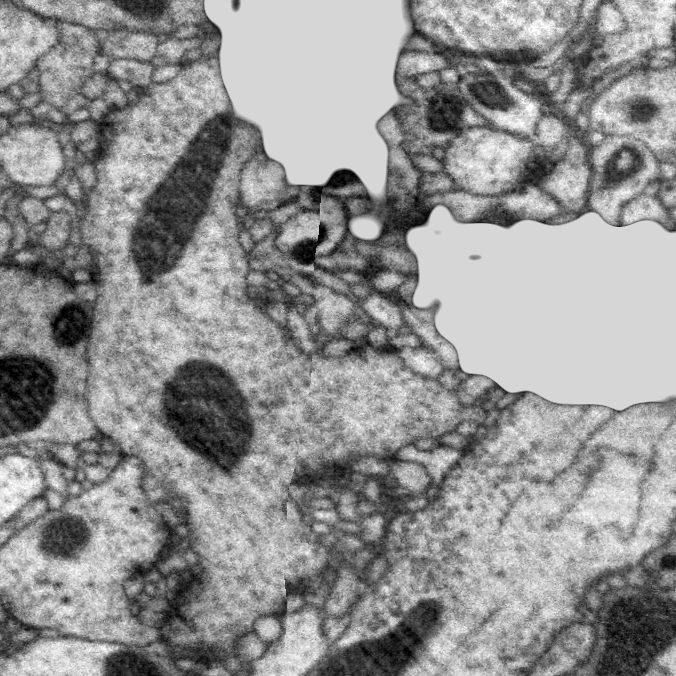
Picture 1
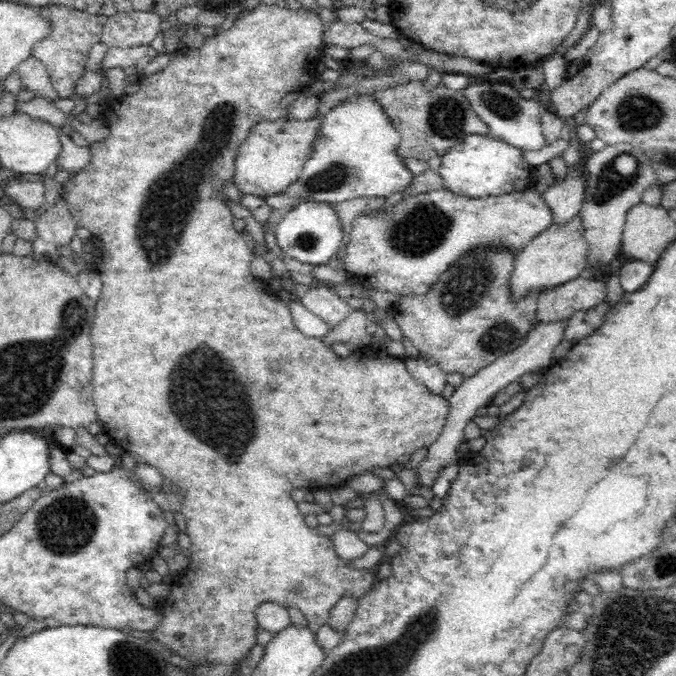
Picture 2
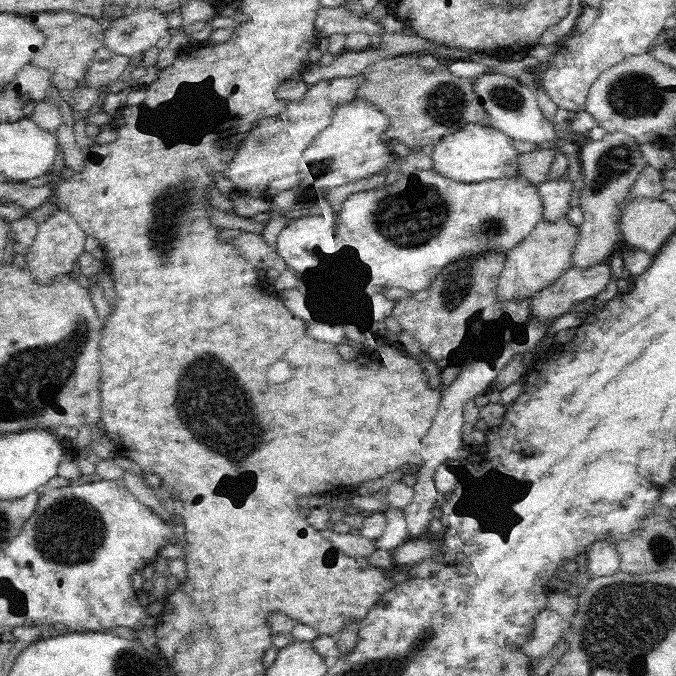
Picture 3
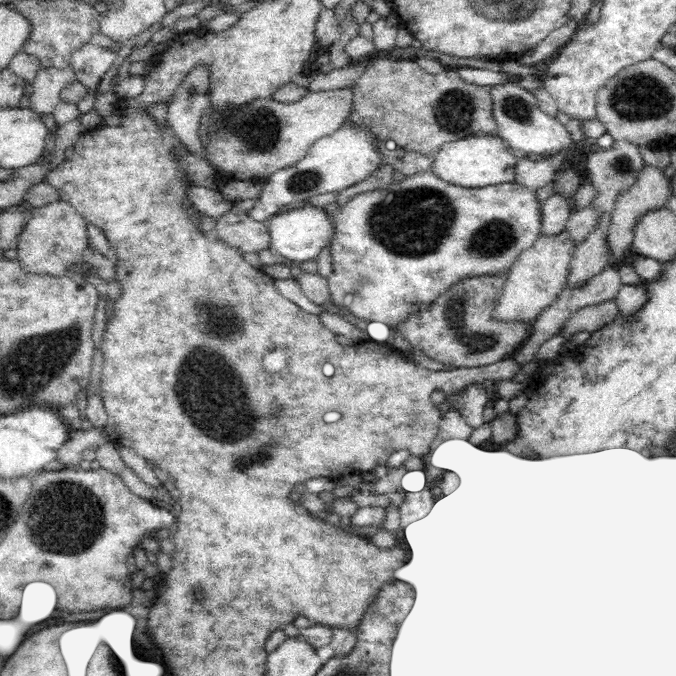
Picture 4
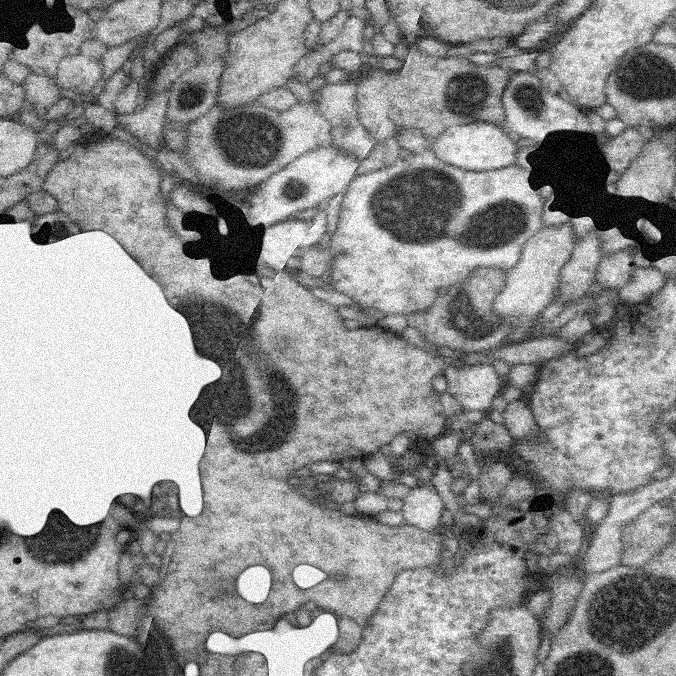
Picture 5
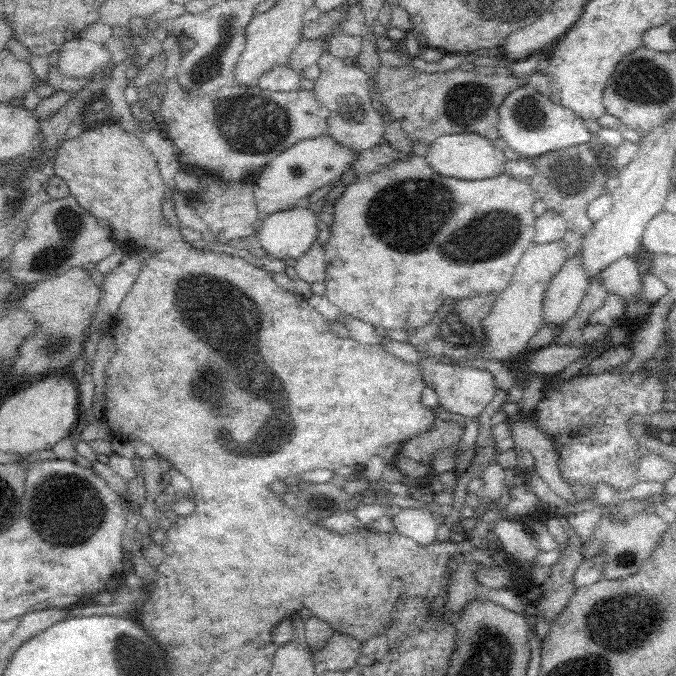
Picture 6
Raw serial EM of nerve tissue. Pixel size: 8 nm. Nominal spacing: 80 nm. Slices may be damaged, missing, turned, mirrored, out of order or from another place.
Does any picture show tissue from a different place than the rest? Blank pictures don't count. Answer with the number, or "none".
none

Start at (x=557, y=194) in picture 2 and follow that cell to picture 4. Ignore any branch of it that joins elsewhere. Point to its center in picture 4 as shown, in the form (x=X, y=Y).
(x=555, y=213)

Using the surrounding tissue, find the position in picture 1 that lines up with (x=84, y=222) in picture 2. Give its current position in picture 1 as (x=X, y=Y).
(x=83, y=231)

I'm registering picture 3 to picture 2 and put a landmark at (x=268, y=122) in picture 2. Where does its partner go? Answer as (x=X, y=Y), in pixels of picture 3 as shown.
(x=272, y=132)

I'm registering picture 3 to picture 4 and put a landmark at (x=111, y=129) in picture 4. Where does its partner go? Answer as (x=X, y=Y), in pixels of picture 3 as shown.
(x=115, y=139)

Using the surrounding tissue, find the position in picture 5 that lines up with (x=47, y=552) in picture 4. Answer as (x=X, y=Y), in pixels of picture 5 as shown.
(x=41, y=565)

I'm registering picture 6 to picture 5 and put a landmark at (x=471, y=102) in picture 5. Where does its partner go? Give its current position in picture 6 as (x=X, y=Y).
(x=465, y=115)

